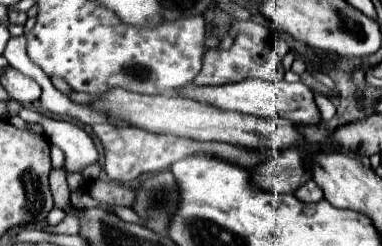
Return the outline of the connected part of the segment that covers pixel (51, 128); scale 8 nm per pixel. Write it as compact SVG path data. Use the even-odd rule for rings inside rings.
M22 108L19 116L28 123L39 123L45 129L45 135L51 143L55 143L65 155L65 171L81 173L85 167L99 161L97 147L93 139L71 121L57 121L43 117L29 108Z

